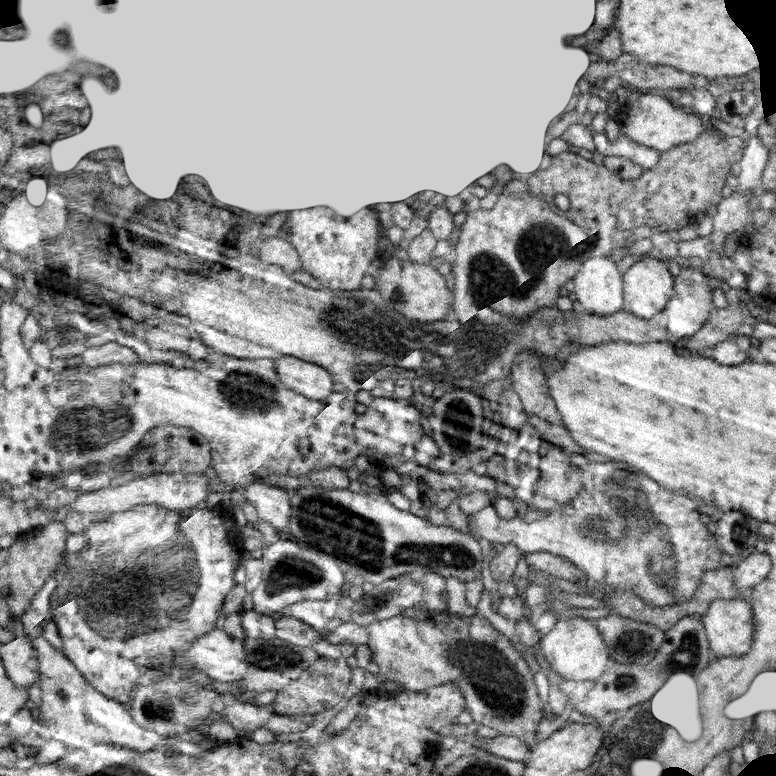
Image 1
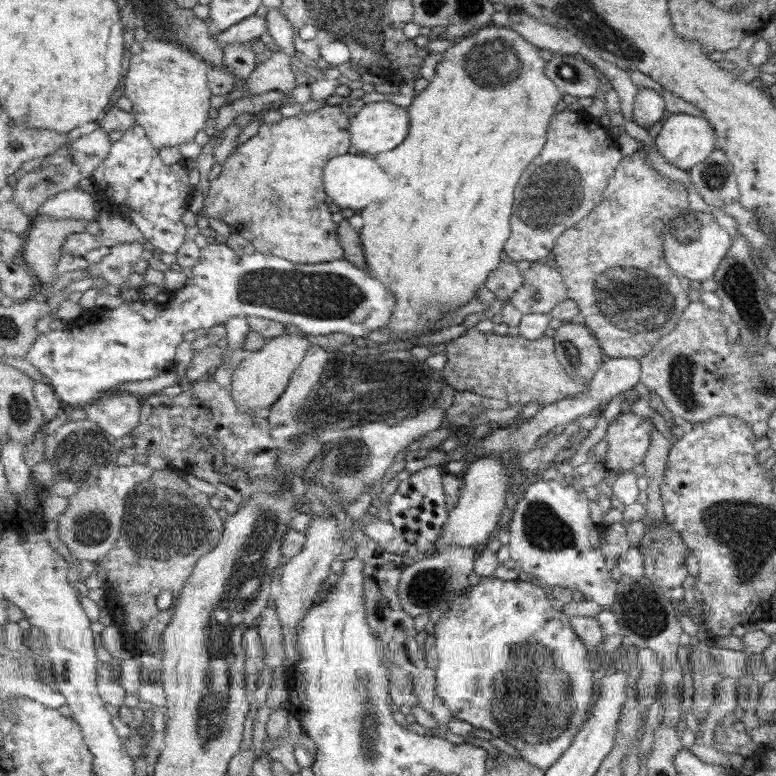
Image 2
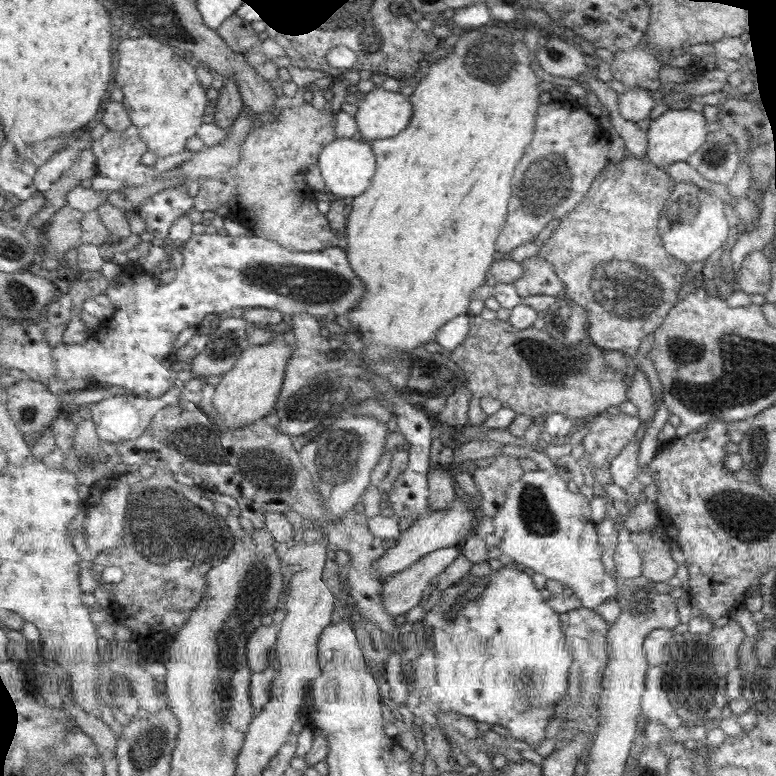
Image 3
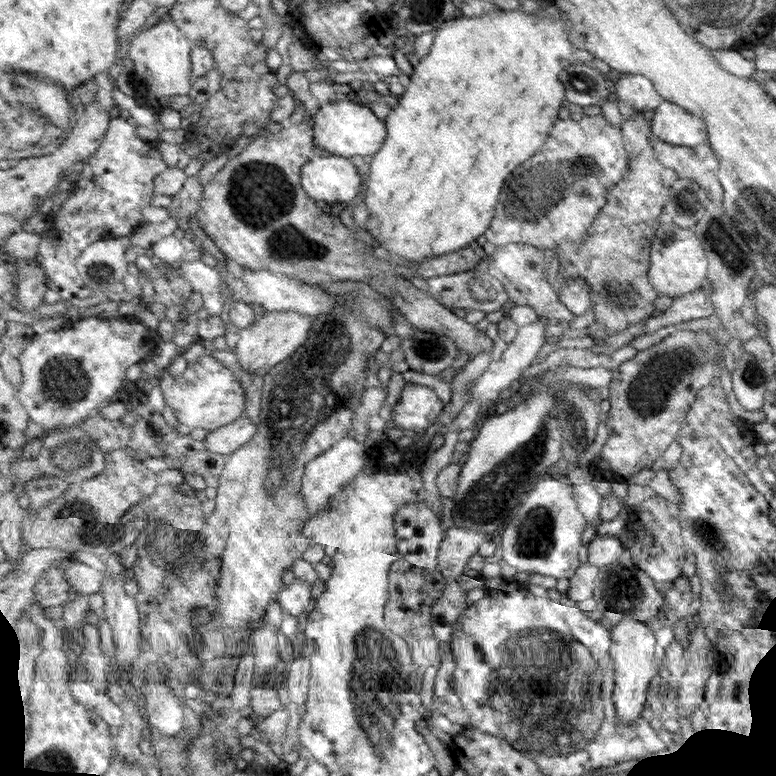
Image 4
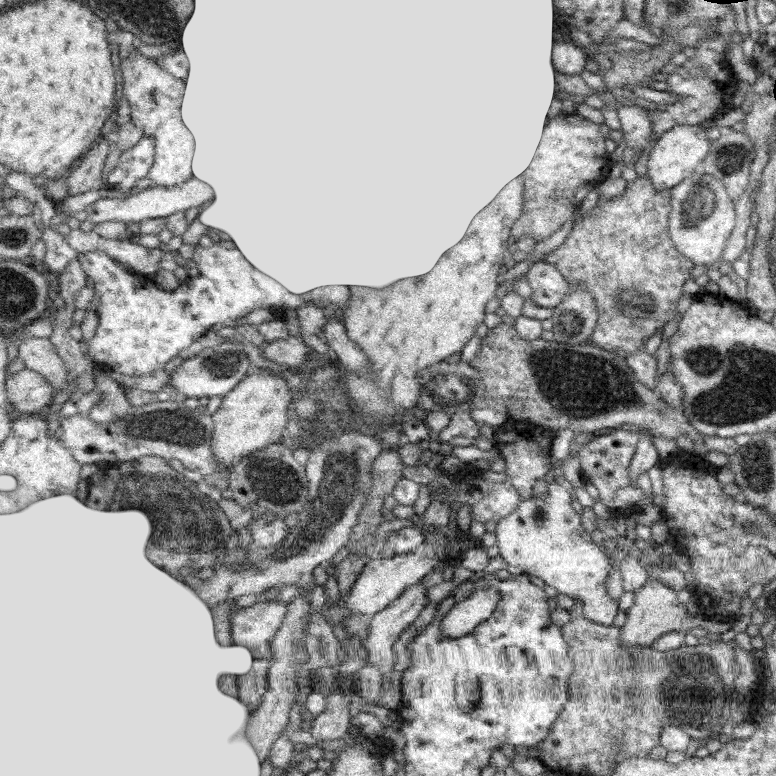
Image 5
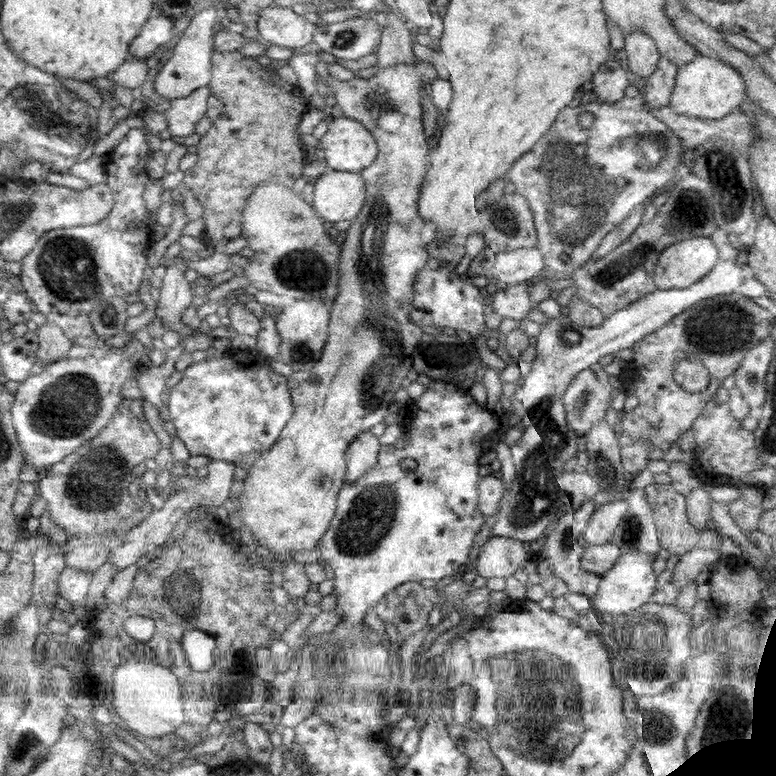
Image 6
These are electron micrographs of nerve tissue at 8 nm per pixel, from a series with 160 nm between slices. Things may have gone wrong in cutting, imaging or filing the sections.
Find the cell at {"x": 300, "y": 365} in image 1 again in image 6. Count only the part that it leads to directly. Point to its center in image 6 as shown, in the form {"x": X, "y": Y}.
{"x": 362, "y": 456}

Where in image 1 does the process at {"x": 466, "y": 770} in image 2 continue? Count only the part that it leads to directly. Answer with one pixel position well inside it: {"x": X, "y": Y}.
{"x": 264, "y": 439}

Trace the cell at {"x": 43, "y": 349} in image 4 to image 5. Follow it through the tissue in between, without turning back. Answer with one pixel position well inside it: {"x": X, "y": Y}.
{"x": 141, "y": 329}

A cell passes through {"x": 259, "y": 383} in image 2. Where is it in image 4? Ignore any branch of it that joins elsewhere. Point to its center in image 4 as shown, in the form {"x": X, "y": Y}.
{"x": 275, "y": 337}

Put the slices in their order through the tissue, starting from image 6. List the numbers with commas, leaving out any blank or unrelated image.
6, 1, 4, 2, 3, 5

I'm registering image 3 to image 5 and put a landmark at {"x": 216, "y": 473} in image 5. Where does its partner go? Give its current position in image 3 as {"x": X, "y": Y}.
{"x": 223, "y": 484}

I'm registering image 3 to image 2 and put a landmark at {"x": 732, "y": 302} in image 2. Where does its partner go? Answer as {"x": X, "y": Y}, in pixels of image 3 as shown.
{"x": 725, "y": 291}

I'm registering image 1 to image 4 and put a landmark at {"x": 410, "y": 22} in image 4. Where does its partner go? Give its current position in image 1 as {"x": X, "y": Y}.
{"x": 766, "y": 338}

